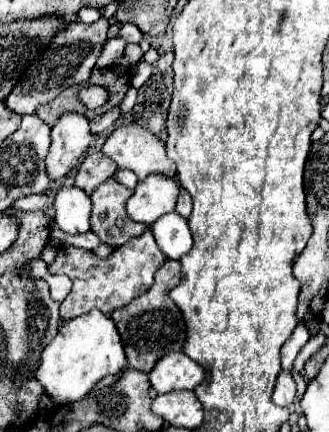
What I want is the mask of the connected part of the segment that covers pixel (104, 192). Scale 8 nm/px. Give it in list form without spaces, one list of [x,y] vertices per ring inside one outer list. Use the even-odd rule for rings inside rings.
[[[109,177],[91,193],[91,231],[111,247],[121,247],[129,239],[147,231],[147,225],[135,223],[125,211],[125,203],[131,195],[133,191],[121,185],[115,177]]]

